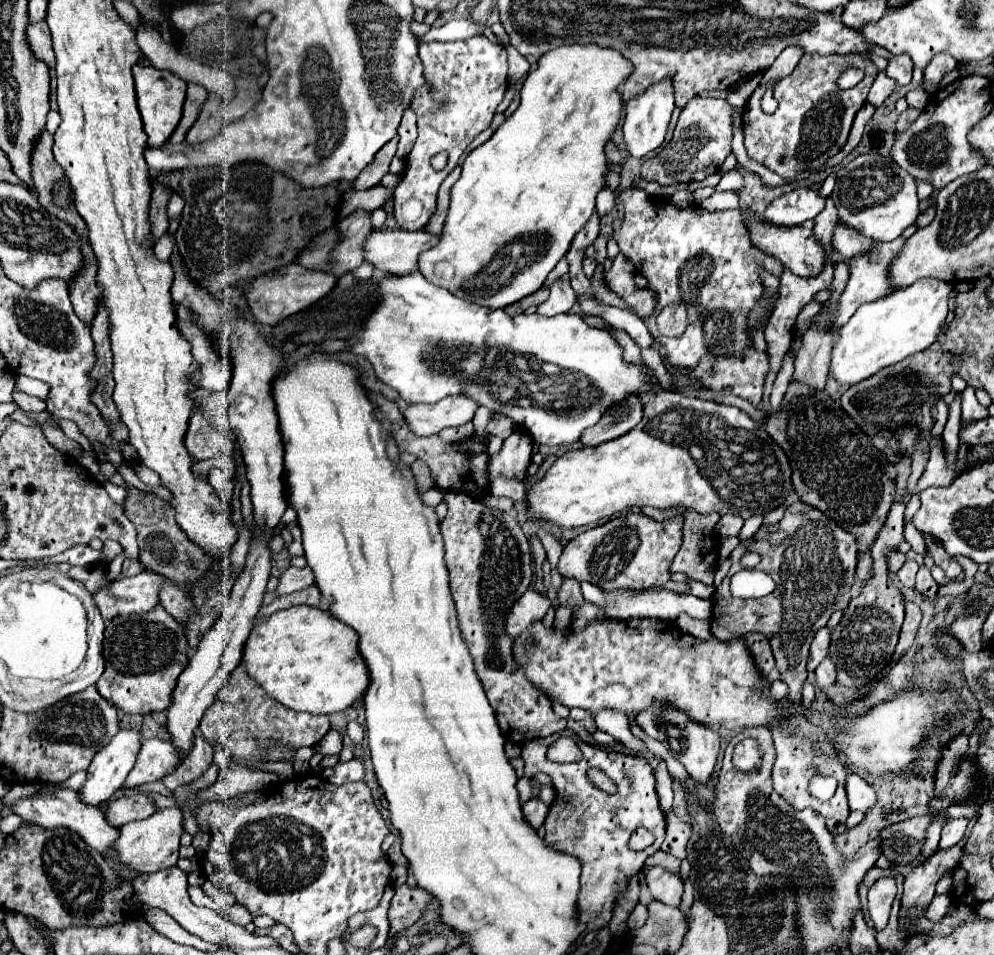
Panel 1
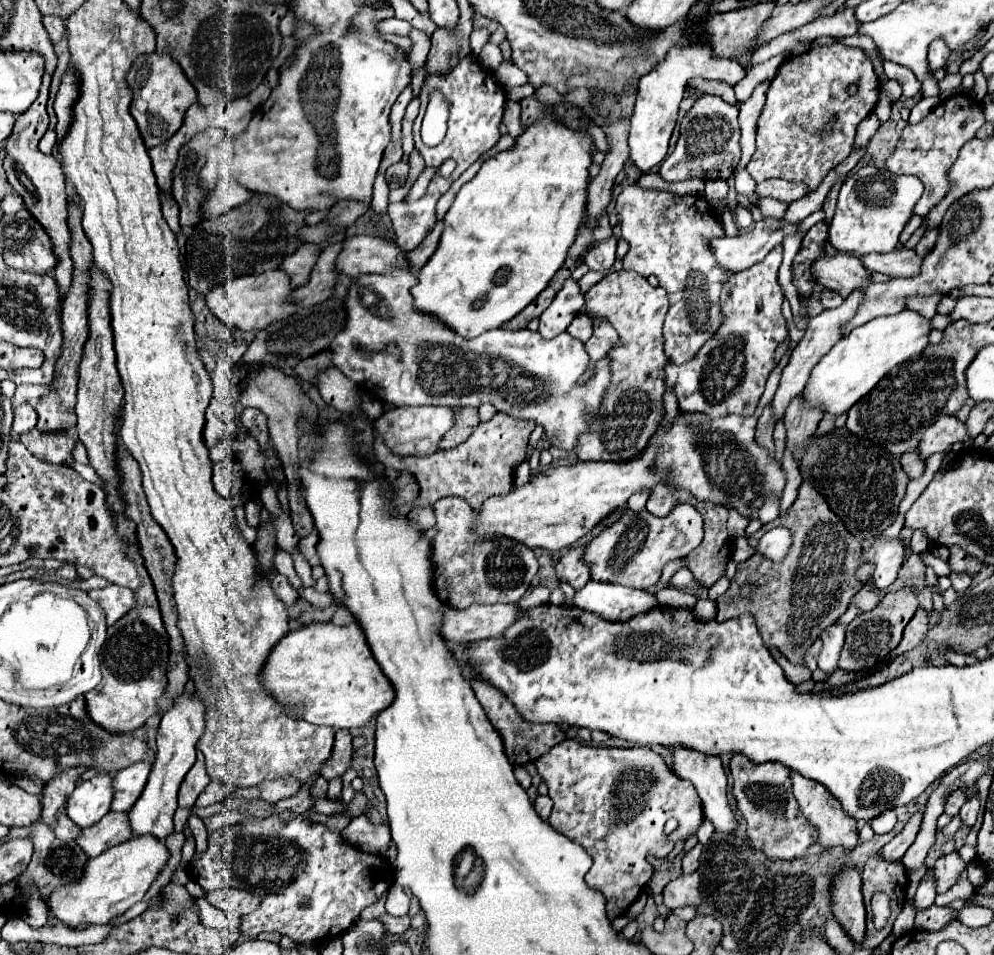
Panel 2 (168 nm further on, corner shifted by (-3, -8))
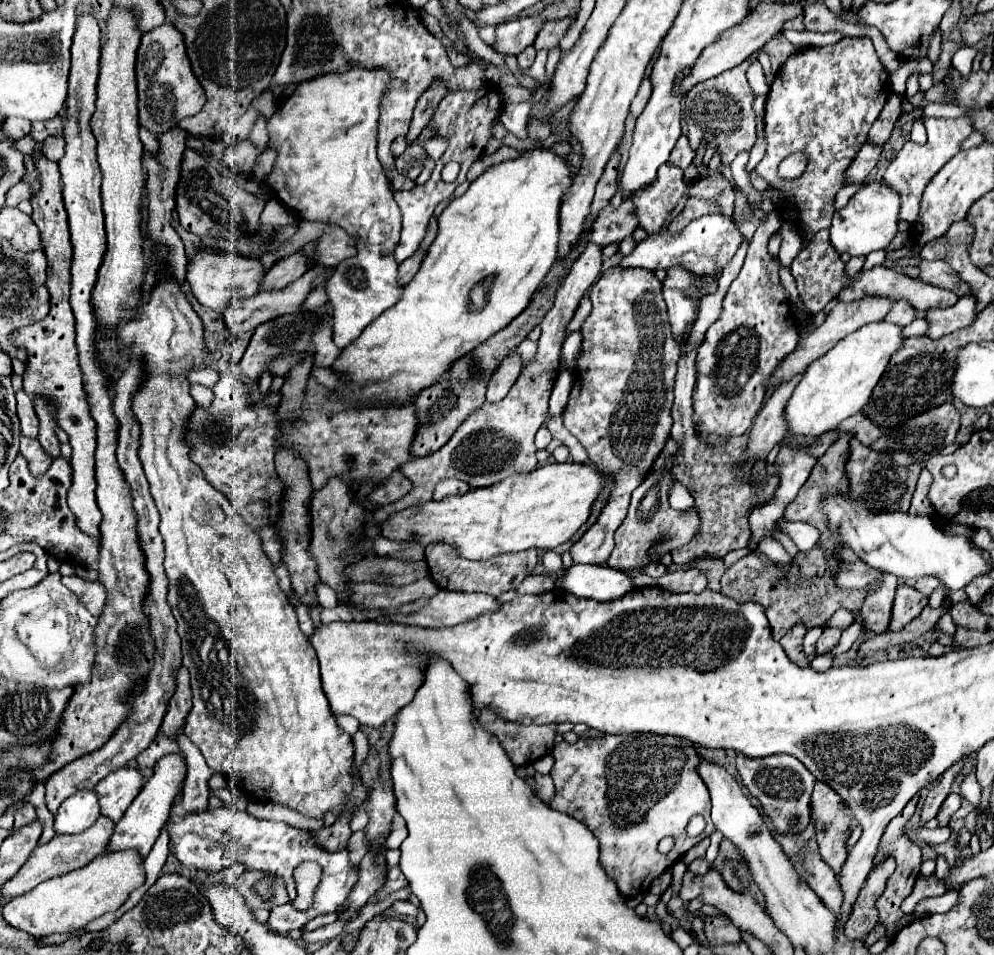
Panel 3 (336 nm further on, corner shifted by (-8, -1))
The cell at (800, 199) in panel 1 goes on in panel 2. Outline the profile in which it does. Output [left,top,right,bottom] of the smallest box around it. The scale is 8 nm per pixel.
[712,217,798,273]

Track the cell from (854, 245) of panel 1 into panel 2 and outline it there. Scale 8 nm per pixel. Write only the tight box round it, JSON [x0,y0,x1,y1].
[860,249,922,277]

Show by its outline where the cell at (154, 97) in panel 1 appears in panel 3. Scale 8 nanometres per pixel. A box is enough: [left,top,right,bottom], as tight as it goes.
[135,24,203,134]

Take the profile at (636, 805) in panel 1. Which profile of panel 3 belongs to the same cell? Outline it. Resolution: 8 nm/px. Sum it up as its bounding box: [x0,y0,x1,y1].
[549,734,715,898]

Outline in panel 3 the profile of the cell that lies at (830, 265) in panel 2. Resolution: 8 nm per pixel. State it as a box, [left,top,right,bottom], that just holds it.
[839,266,959,310]

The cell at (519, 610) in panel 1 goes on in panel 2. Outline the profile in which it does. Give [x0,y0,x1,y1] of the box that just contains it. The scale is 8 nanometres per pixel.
[442,603,522,643]

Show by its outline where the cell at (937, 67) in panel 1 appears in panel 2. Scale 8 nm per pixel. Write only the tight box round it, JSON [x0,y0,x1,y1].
[928,41,950,75]

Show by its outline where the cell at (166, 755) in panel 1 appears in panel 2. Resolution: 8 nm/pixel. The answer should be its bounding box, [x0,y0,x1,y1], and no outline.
[112,761,152,811]

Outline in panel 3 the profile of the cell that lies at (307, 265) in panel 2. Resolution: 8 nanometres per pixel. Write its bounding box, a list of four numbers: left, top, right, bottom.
[261,252,309,290]

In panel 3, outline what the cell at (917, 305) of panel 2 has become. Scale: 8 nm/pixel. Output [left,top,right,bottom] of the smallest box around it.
[885,302,915,326]

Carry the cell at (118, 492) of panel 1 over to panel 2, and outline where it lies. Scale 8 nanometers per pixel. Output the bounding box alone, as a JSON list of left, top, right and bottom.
[72,463,104,487]

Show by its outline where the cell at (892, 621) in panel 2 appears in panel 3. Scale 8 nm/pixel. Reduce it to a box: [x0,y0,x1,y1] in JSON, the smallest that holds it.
[889,586,929,632]

